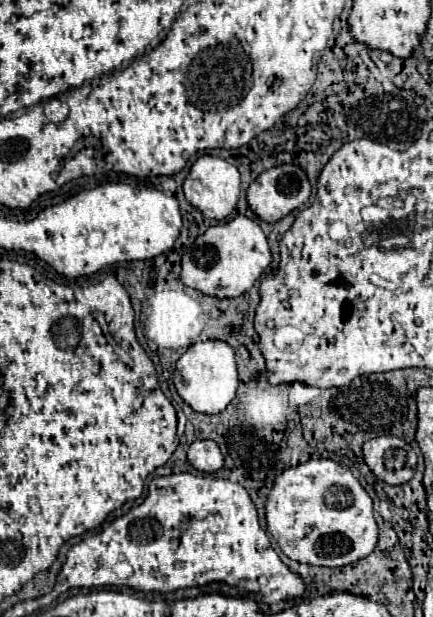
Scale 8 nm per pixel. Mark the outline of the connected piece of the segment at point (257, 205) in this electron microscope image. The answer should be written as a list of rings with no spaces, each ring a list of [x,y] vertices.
[[[279,165],[273,169],[263,171],[247,189],[247,201],[249,207],[255,211],[255,215],[267,223],[275,223],[289,215],[293,209],[299,209],[311,195],[311,185],[305,175],[305,171],[299,165]]]

